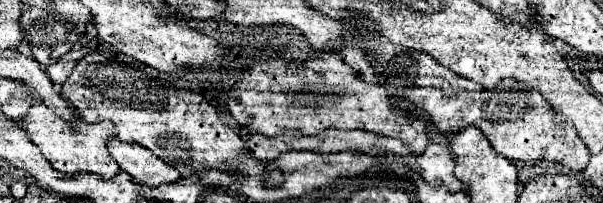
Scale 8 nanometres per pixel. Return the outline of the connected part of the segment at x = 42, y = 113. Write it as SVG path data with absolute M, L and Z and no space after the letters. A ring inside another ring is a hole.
M34 104L26 118L16 120L24 130L28 130L32 142L40 148L44 158L62 174L76 174L76 172L92 172L98 174L104 180L114 178L120 172L120 166L114 162L114 158L108 152L108 142L116 136L116 128L112 122L94 122L88 124L82 120L78 110L74 110L72 122L56 116L46 104Z

